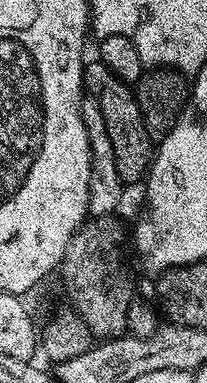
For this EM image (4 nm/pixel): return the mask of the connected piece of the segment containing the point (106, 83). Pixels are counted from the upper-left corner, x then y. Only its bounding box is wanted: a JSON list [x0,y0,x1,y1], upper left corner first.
[83,62,153,186]

